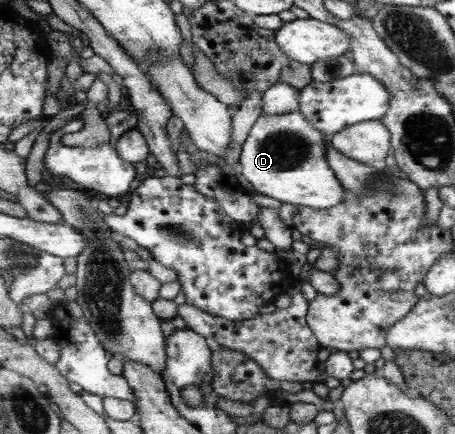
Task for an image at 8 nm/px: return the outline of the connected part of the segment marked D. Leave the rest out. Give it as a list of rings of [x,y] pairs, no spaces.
[[[298,109],[275,117],[262,113],[253,124],[242,145],[238,161],[243,168],[241,173],[260,194],[272,197],[282,203],[293,203],[315,209],[329,209],[338,206],[346,198],[346,192],[328,164],[326,145],[324,144],[328,143],[328,140],[328,136],[319,131]]]

